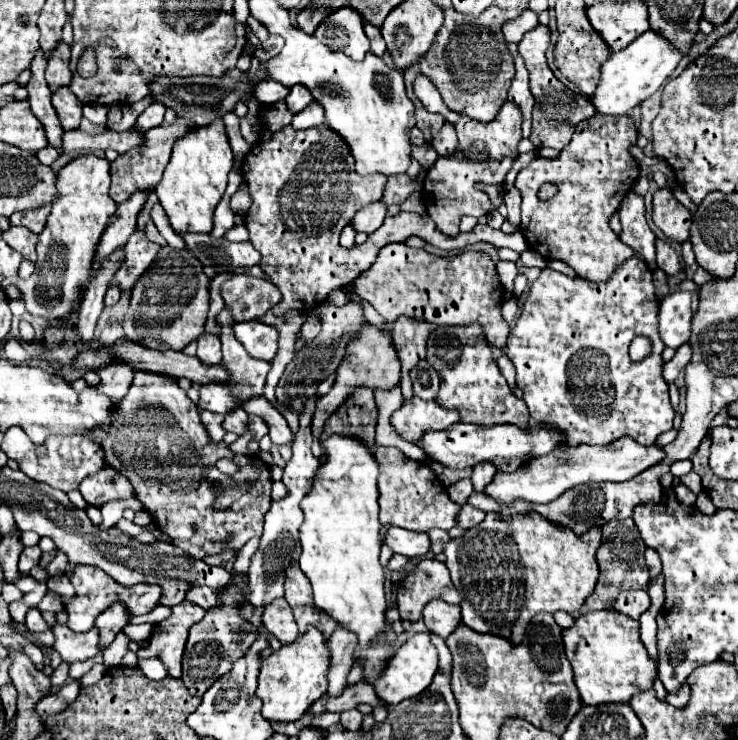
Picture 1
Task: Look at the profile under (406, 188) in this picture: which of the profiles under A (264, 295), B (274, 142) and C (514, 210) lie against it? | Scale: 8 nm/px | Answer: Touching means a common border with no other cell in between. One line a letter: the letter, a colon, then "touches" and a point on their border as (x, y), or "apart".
A: apart
B: touches (384, 188)
C: apart

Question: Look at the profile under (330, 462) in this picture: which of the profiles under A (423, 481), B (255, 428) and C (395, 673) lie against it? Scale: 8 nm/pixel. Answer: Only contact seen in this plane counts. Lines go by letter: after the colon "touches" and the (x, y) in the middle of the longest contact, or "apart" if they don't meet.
A: touches (377, 487)
B: apart
C: touches (383, 667)

